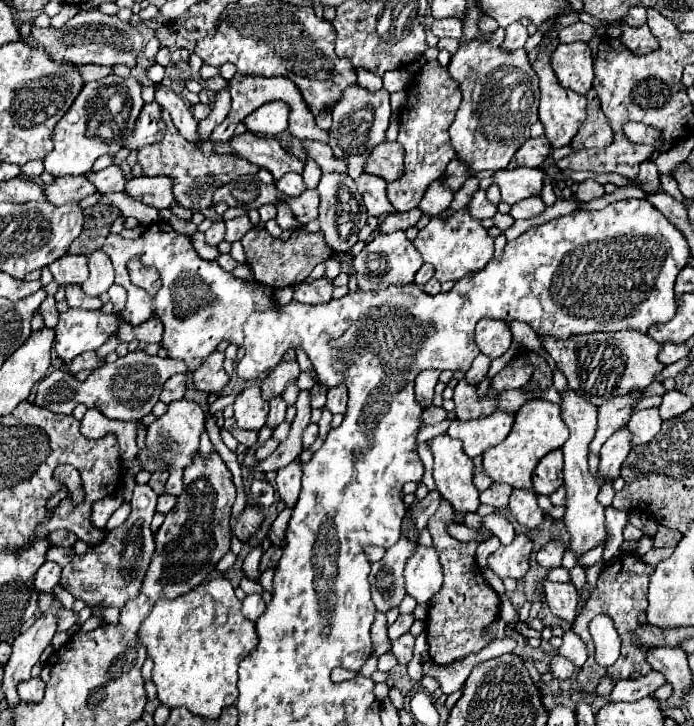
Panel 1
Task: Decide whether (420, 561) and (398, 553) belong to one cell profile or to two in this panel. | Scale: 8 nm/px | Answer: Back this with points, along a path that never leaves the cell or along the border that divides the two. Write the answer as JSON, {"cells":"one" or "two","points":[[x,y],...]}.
{"cells":"two","points":[[407,595],[407,591],[404,585],[405,564],[407,563],[407,560],[417,551],[417,548],[420,545]]}

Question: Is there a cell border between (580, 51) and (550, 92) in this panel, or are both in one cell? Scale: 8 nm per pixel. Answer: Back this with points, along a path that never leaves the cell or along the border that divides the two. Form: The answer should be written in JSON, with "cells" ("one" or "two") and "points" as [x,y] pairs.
{"cells":"two","points":[[561,42],[551,54],[551,68],[563,88],[586,95]]}

